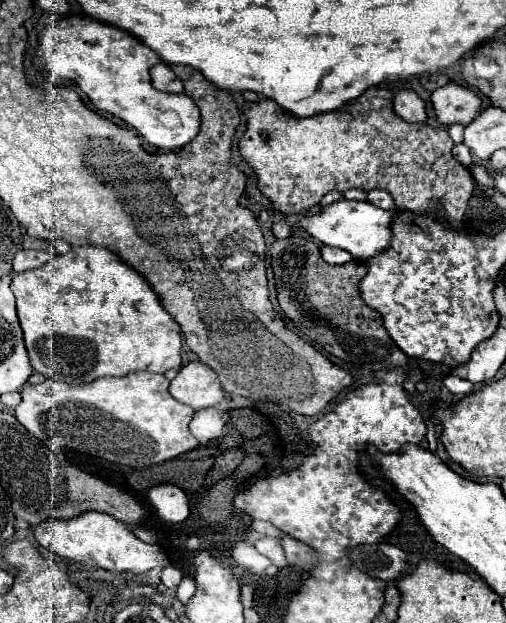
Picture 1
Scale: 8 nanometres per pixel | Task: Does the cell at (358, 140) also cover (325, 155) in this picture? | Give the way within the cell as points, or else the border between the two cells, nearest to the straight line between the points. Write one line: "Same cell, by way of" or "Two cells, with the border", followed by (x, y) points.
Same cell, by way of (335, 145), (325, 154)

